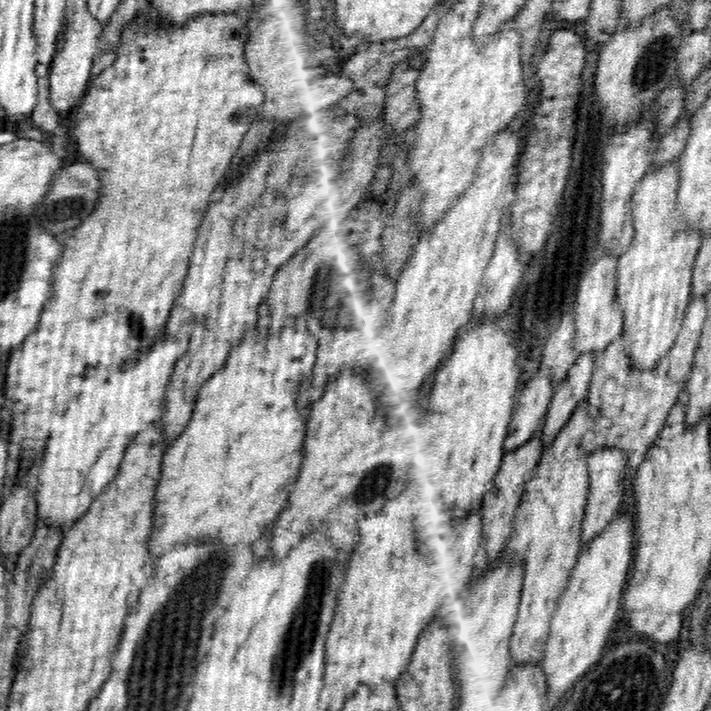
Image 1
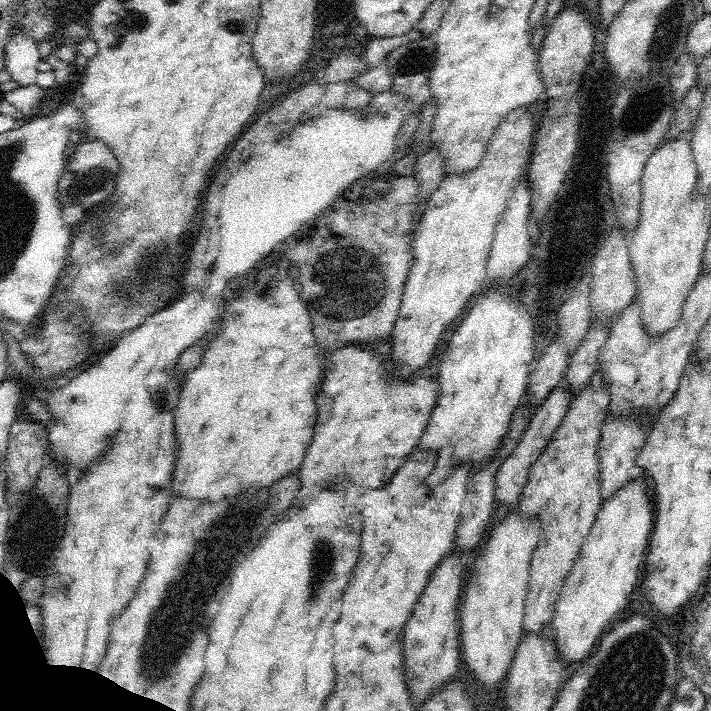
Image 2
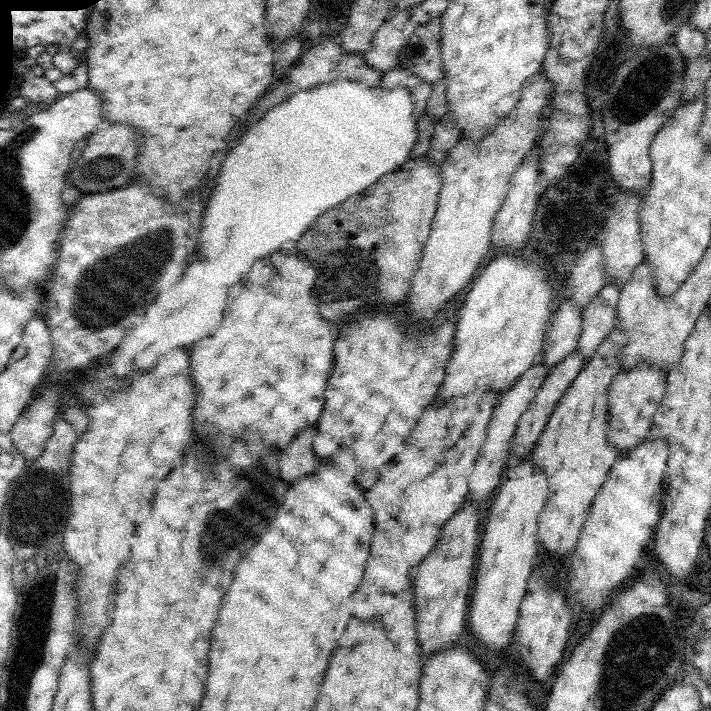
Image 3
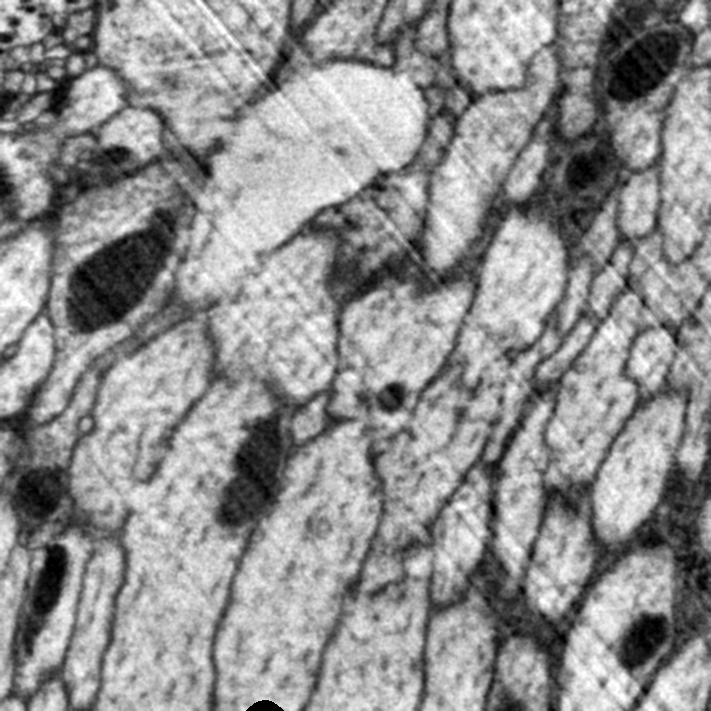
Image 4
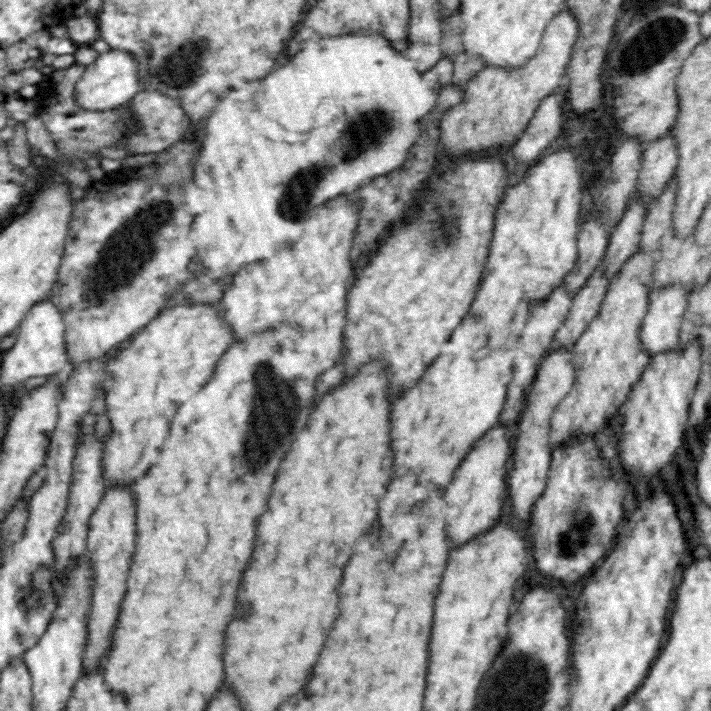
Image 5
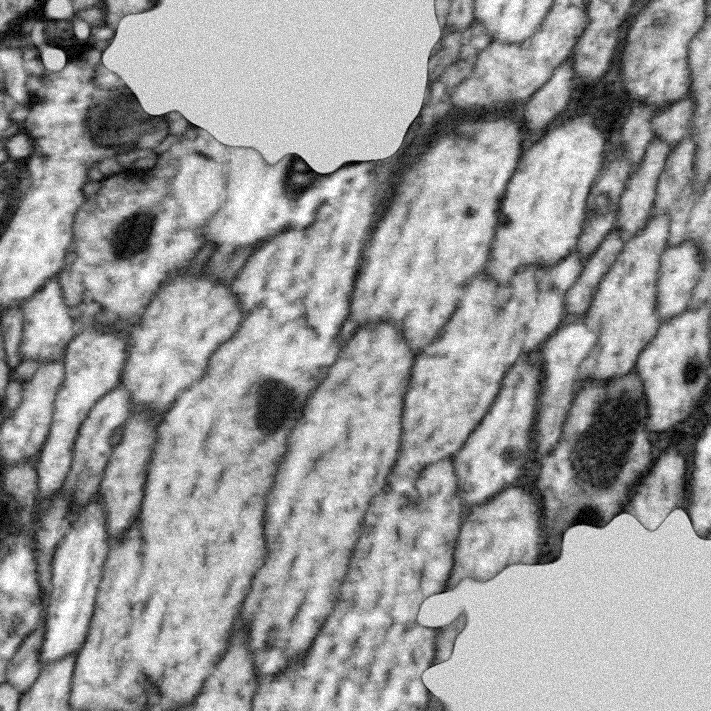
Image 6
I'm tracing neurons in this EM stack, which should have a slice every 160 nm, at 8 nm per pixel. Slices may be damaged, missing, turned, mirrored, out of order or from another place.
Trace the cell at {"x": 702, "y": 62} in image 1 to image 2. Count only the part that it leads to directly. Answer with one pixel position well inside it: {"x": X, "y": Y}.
{"x": 705, "y": 34}

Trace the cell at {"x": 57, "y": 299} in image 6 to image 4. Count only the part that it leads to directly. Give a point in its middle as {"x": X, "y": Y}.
{"x": 11, "y": 391}

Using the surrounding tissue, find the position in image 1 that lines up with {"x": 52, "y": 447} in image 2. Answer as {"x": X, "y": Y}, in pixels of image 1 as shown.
{"x": 54, "y": 454}

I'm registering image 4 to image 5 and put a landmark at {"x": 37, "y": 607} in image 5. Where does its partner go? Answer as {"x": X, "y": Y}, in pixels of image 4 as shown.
{"x": 37, "y": 607}

